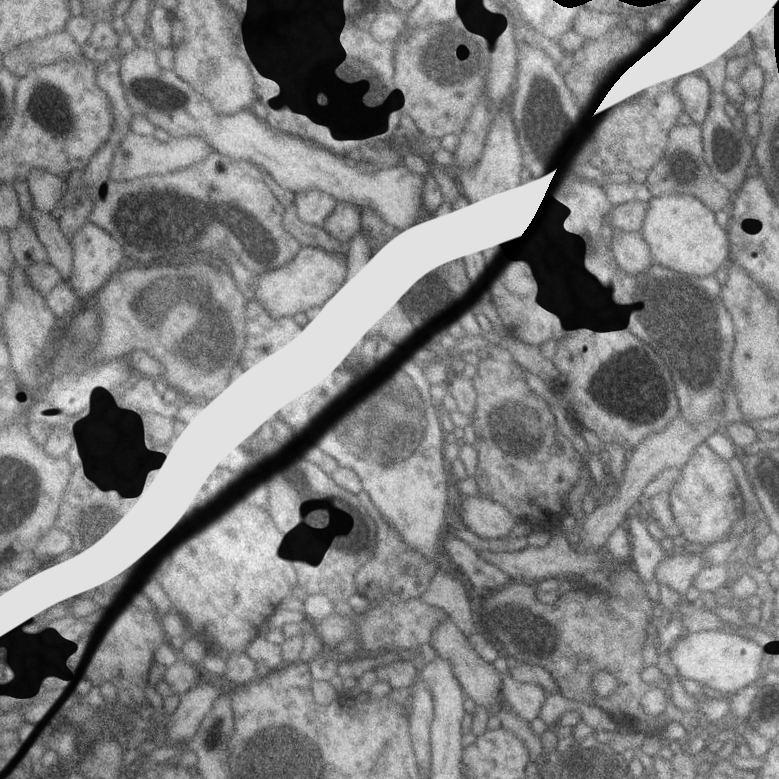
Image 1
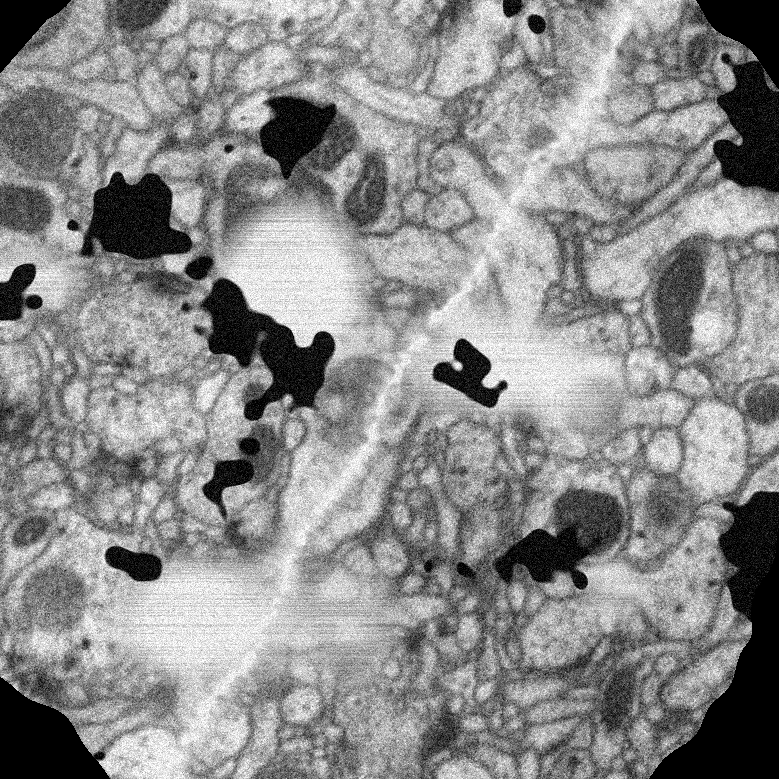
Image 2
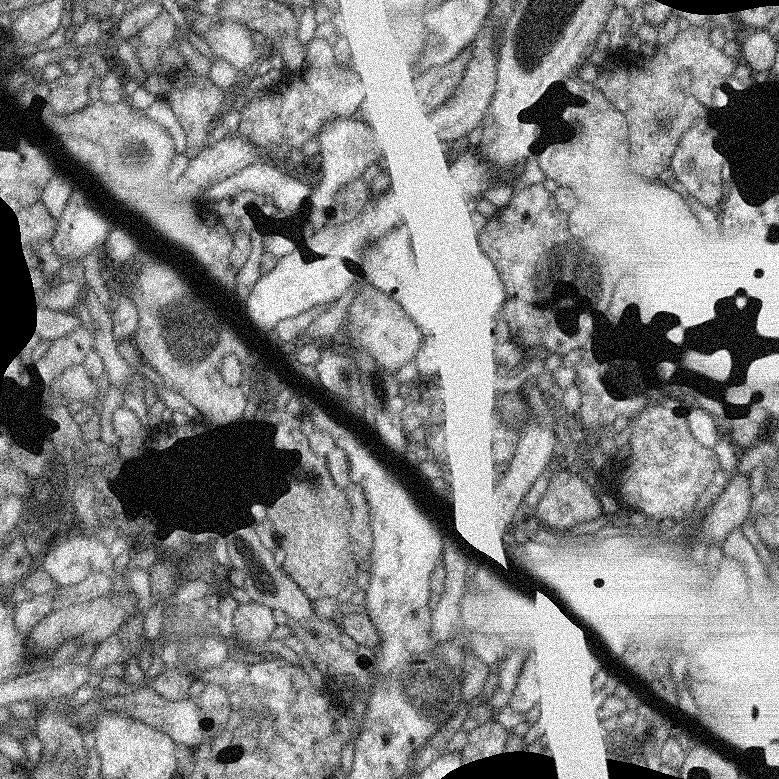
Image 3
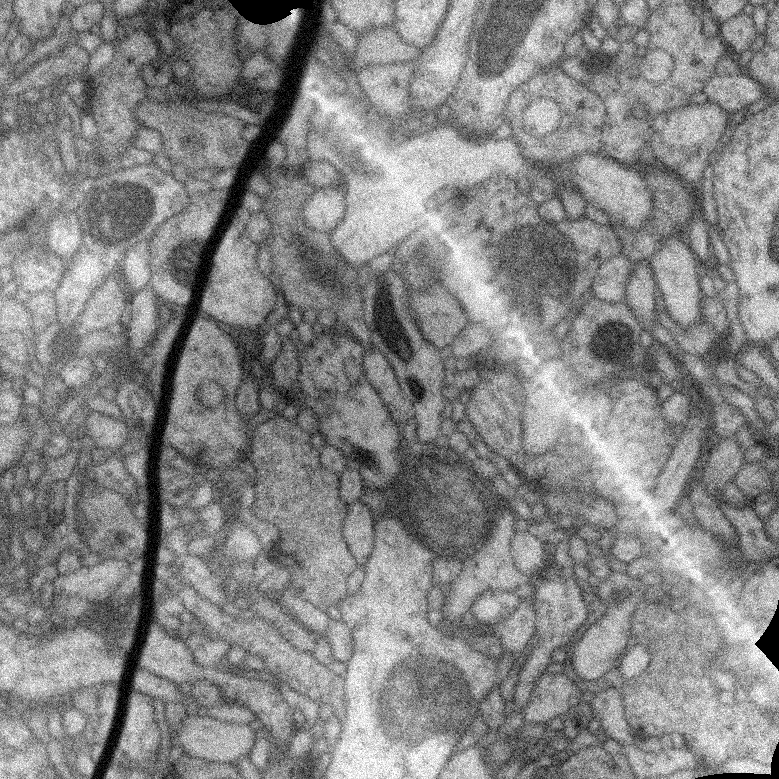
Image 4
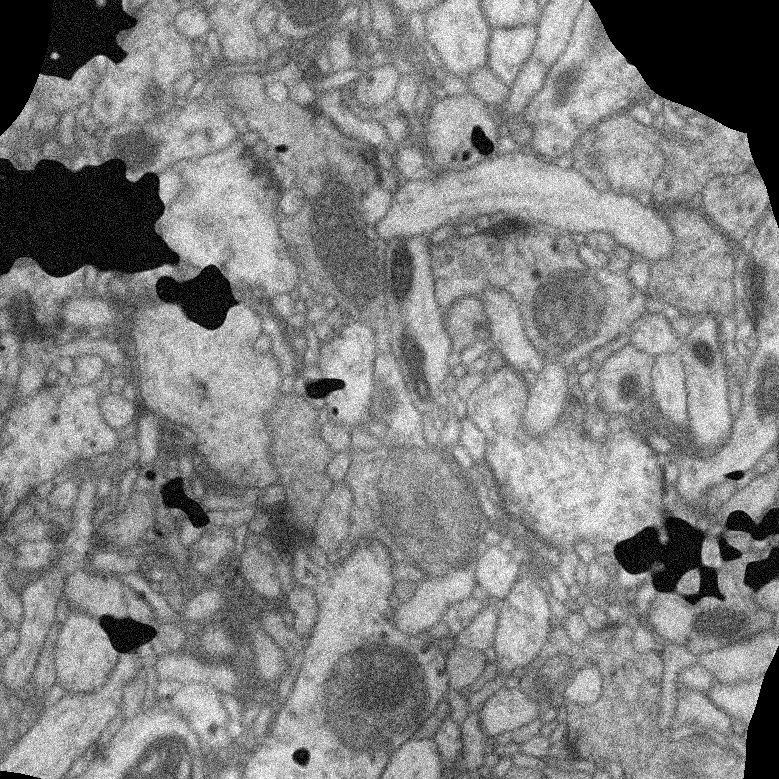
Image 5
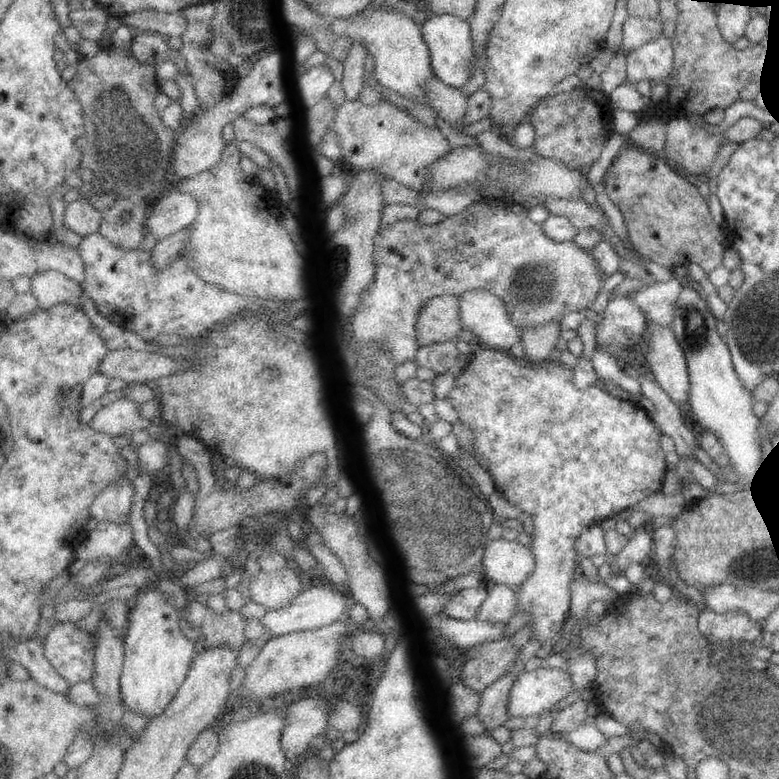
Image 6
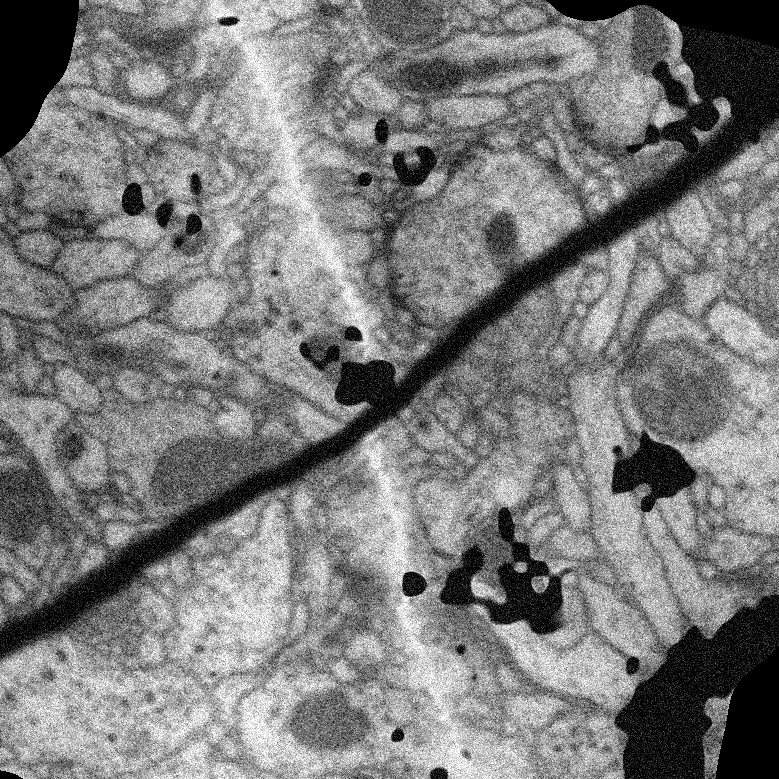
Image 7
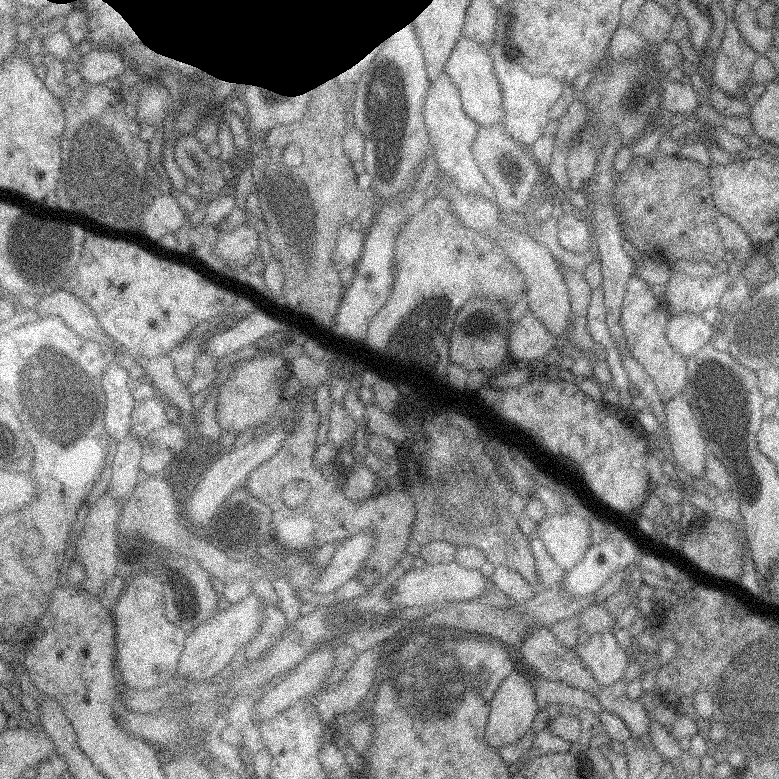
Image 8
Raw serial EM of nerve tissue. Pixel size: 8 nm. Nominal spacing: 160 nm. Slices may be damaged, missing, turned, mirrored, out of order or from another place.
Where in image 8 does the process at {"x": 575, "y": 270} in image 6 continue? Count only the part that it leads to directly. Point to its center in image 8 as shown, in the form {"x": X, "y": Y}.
{"x": 441, "y": 266}

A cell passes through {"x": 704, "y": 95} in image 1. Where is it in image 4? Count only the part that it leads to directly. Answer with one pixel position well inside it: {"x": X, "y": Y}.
{"x": 736, "y": 93}

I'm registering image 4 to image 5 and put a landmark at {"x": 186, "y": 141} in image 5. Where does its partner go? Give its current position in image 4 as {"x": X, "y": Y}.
{"x": 173, "y": 191}

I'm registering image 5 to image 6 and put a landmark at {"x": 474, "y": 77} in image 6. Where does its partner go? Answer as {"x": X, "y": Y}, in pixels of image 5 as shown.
{"x": 539, "y": 93}

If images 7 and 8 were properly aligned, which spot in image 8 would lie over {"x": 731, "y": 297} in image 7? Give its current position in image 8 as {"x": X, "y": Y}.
{"x": 529, "y": 714}

